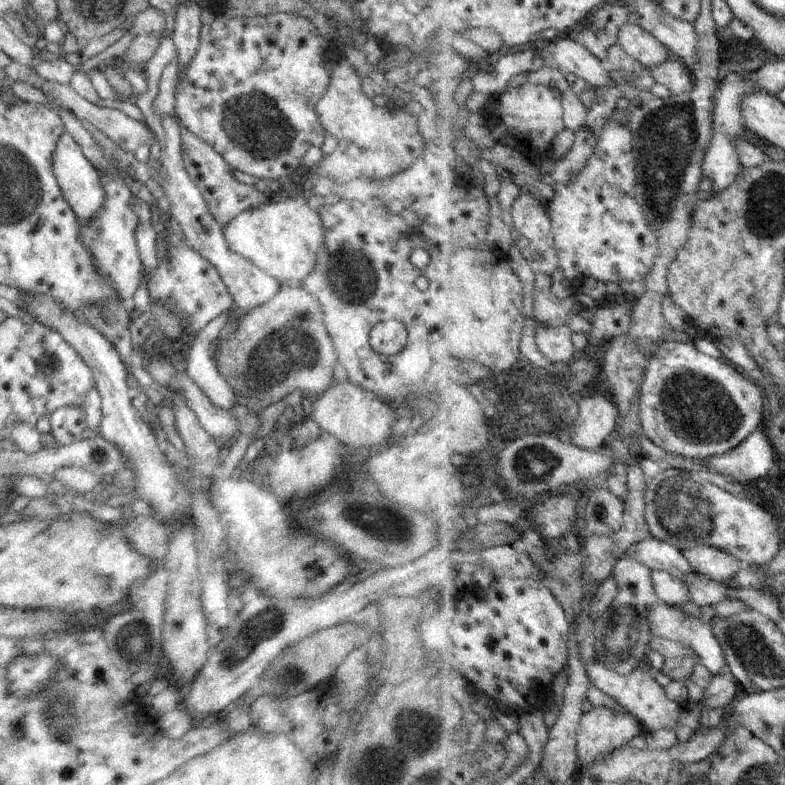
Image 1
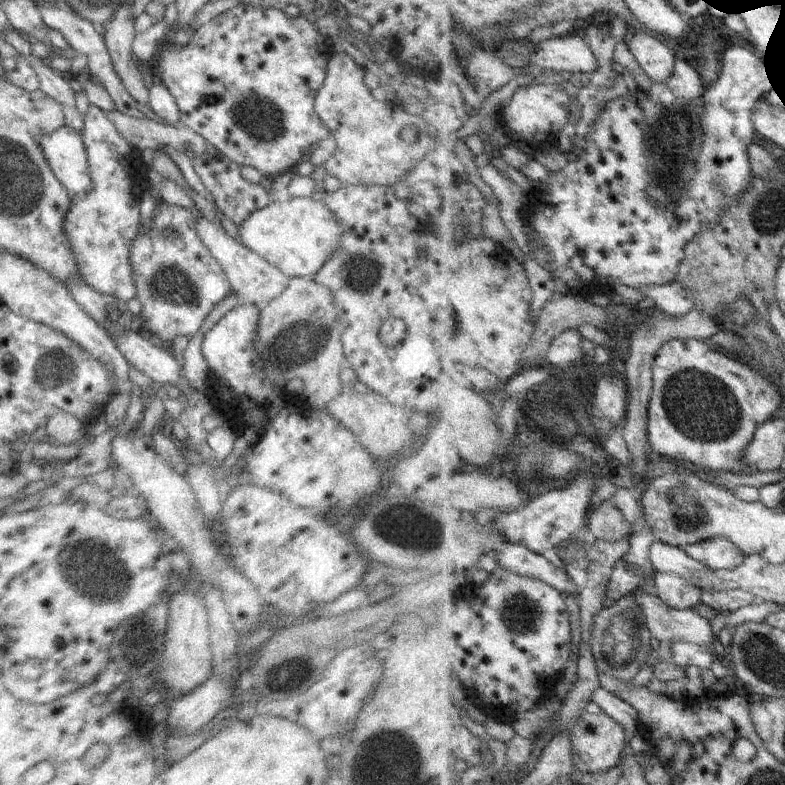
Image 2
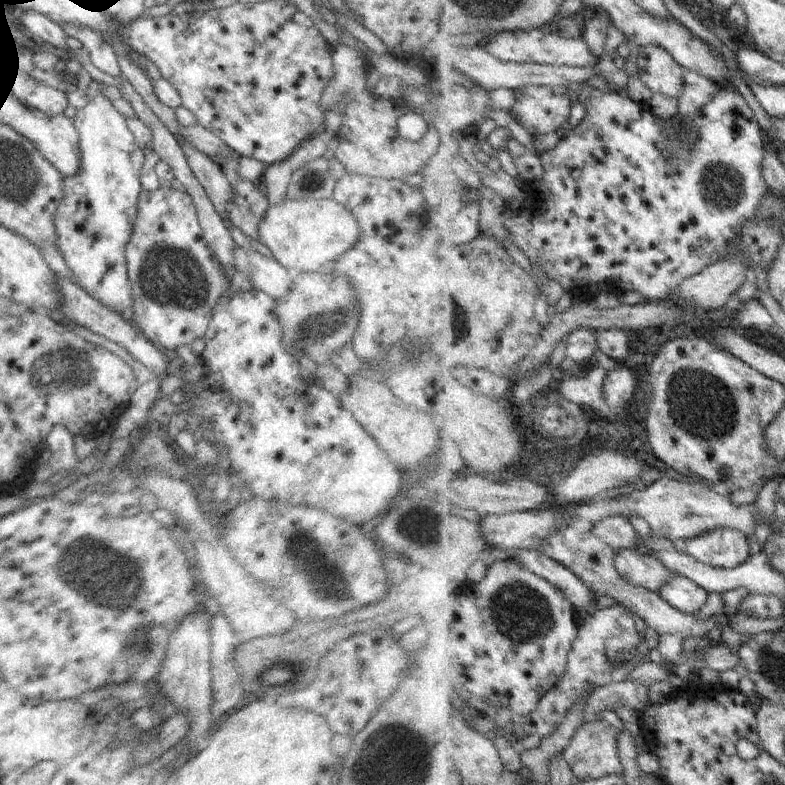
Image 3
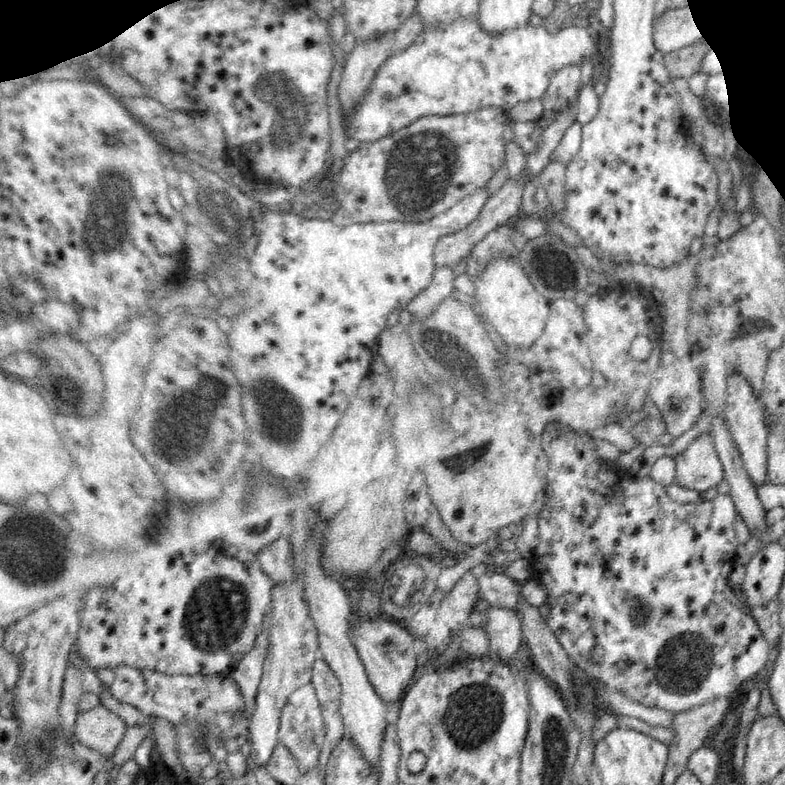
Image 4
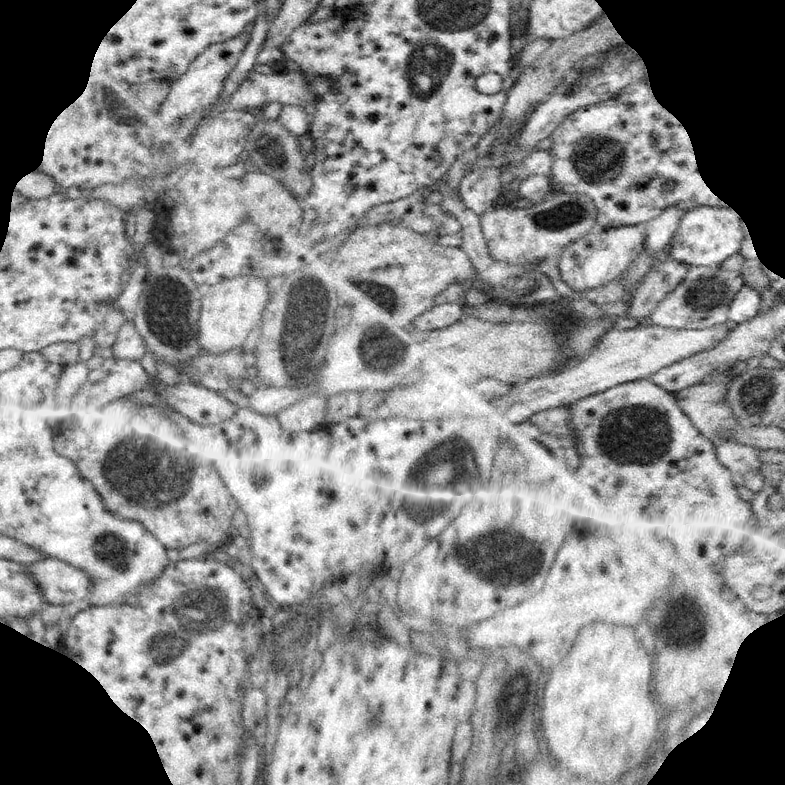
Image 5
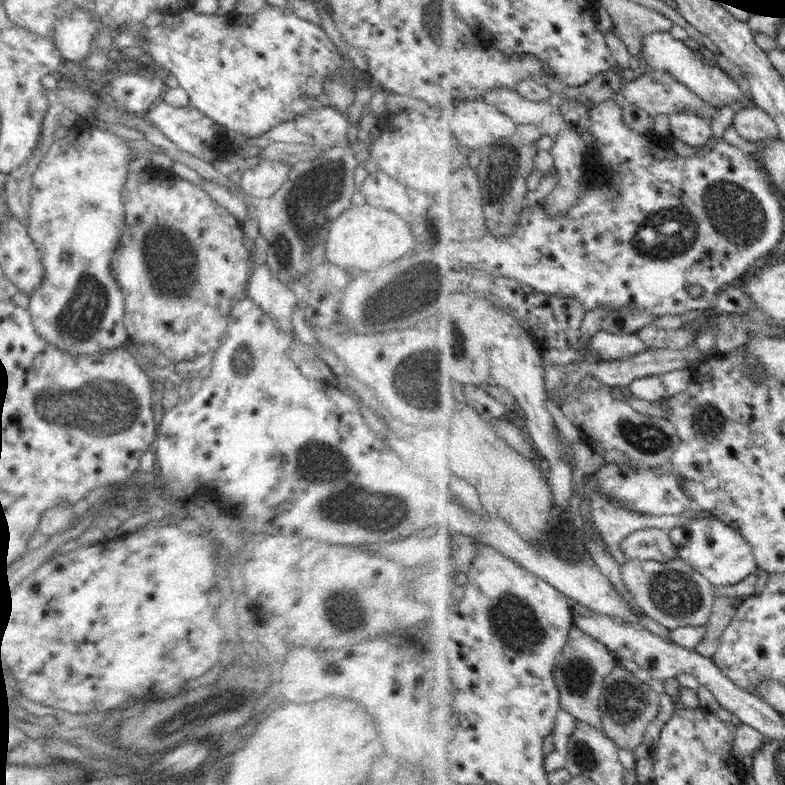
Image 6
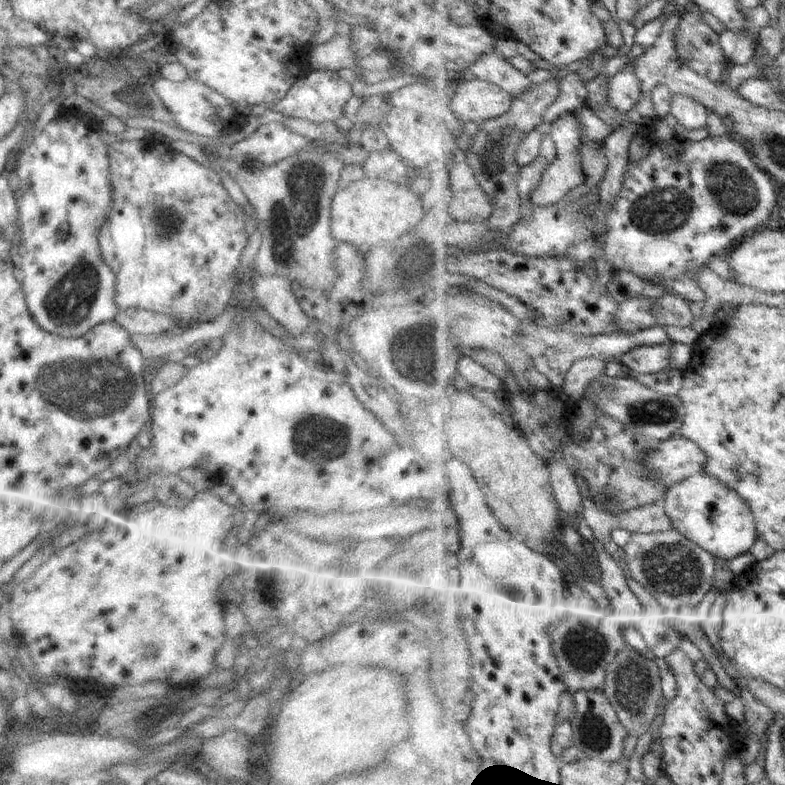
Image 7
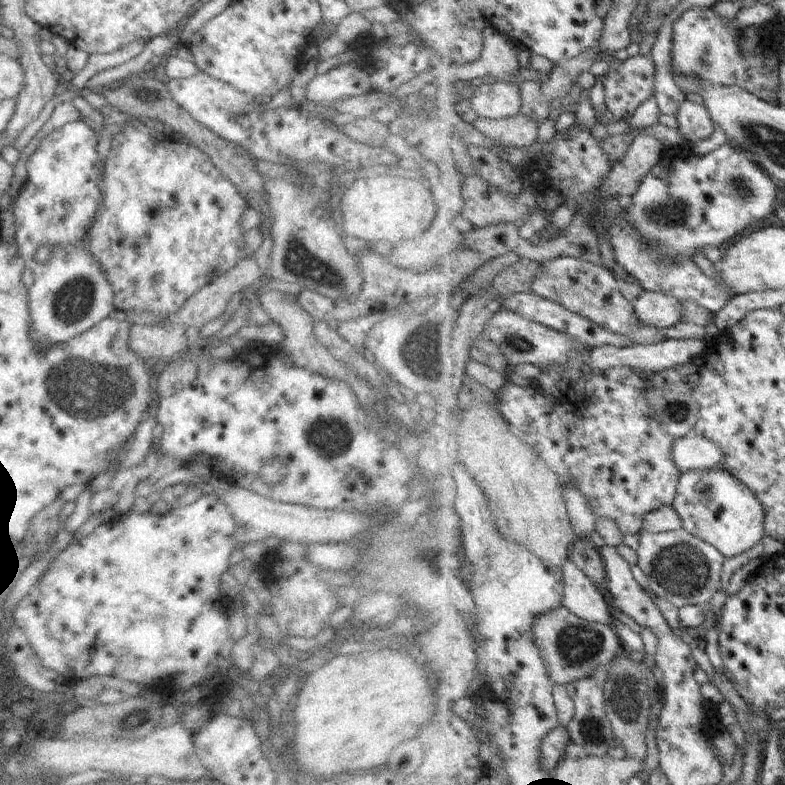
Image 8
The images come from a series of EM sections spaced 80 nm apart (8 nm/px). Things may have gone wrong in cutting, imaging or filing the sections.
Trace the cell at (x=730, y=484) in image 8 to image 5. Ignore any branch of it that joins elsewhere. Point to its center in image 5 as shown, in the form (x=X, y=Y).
(x=707, y=234)

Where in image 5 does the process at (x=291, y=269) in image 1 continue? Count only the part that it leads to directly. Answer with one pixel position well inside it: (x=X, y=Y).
(x=230, y=311)

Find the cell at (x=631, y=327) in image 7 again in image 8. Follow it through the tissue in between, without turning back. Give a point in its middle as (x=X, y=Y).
(x=656, y=310)

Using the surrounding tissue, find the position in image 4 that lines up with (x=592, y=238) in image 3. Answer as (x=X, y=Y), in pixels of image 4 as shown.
(x=590, y=555)

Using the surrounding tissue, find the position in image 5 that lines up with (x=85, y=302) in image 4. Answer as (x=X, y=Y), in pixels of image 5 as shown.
(x=438, y=705)

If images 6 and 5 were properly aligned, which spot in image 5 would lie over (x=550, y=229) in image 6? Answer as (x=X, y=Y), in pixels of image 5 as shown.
(x=349, y=152)

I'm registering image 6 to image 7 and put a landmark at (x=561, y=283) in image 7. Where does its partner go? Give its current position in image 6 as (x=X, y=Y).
(x=566, y=307)

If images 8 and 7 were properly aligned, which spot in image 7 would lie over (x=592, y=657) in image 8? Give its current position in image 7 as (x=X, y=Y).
(x=597, y=658)

